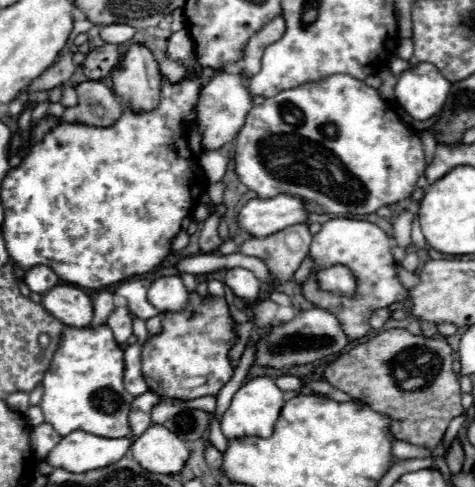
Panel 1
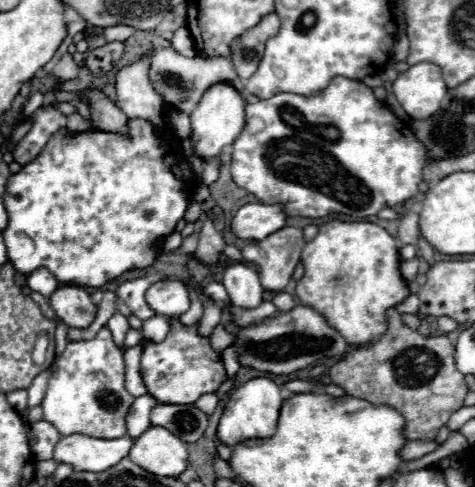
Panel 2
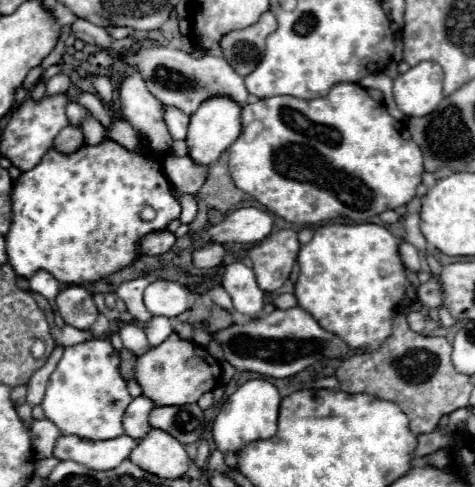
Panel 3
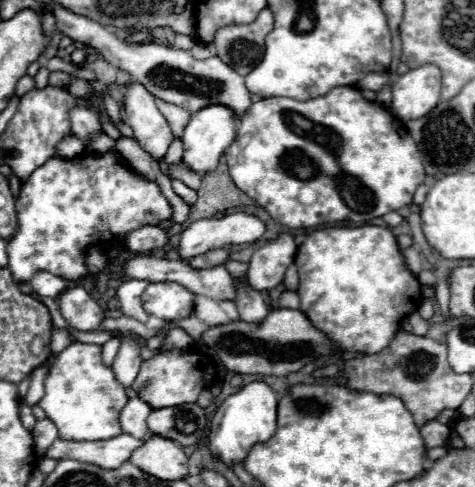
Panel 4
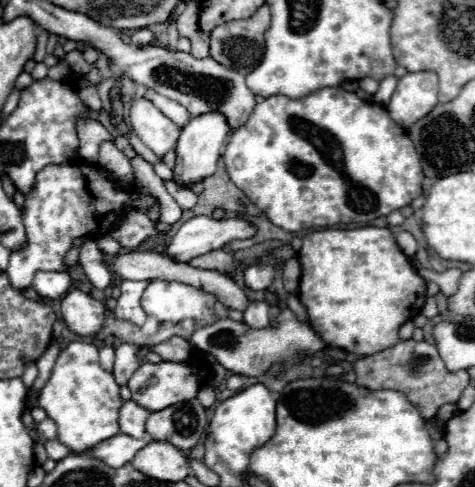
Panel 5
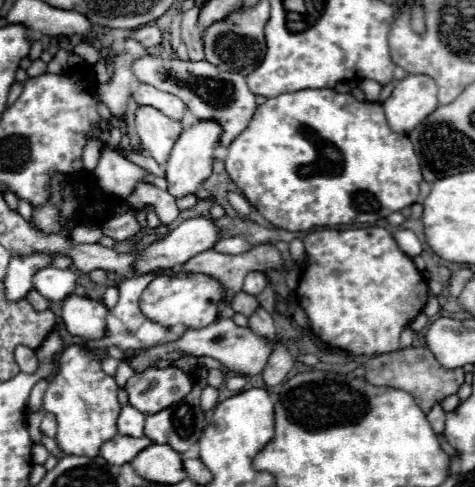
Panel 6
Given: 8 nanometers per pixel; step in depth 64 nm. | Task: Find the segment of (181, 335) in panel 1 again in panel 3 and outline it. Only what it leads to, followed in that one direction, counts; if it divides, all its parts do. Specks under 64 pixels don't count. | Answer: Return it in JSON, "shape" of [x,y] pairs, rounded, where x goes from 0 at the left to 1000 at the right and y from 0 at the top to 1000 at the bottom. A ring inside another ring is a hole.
{"shape":[[[362,682],[337,710],[316,715],[307,727],[291,731],[286,780],[299,793],[303,813],[312,813],[328,834],[383,834],[417,825],[429,805],[446,805],[463,780],[467,756],[434,715],[421,715],[408,698],[387,698]]]}

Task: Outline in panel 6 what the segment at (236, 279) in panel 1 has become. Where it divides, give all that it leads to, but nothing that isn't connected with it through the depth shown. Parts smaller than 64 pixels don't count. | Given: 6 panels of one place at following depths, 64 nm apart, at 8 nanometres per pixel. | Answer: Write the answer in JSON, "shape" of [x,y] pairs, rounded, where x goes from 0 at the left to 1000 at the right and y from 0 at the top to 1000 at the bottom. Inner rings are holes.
{"shape":[[[543,628],[526,649],[522,649],[522,669],[547,686],[547,690],[560,690],[560,694],[581,694],[581,674],[577,674],[577,661],[573,661],[573,649],[564,637],[556,637],[552,628]]]}

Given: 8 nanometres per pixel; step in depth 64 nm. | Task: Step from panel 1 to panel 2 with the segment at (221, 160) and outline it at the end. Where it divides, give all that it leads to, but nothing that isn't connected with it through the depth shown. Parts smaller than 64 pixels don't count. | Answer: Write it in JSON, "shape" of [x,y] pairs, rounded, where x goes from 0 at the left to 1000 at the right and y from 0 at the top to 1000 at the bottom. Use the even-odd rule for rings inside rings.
{"shape":[[[442,324],[442,329],[425,329],[425,337],[429,337],[425,370],[429,370],[434,382],[442,382],[442,378],[451,378],[451,374],[459,370],[459,361],[463,361],[463,333],[459,333],[459,324]]]}

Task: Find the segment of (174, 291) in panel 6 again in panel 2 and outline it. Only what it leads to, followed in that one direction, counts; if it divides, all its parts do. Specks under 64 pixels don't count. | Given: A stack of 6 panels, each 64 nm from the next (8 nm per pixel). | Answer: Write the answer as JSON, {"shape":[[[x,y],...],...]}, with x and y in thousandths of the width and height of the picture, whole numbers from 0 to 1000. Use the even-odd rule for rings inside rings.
{"shape":[[[345,571],[324,579],[307,600],[312,628],[341,649],[379,649],[400,632],[400,608],[383,575]]]}

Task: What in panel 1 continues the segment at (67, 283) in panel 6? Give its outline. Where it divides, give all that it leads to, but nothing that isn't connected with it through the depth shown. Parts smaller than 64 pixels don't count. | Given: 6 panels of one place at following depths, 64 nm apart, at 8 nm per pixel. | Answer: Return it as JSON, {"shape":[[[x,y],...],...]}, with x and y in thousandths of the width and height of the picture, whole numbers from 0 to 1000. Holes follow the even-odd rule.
{"shape":[[[72,546],[63,554],[55,554],[55,567],[51,567],[51,579],[59,583],[59,591],[67,600],[80,600],[80,604],[93,604],[101,591],[118,587],[122,583],[122,567],[114,563],[109,550],[101,546]]]}

